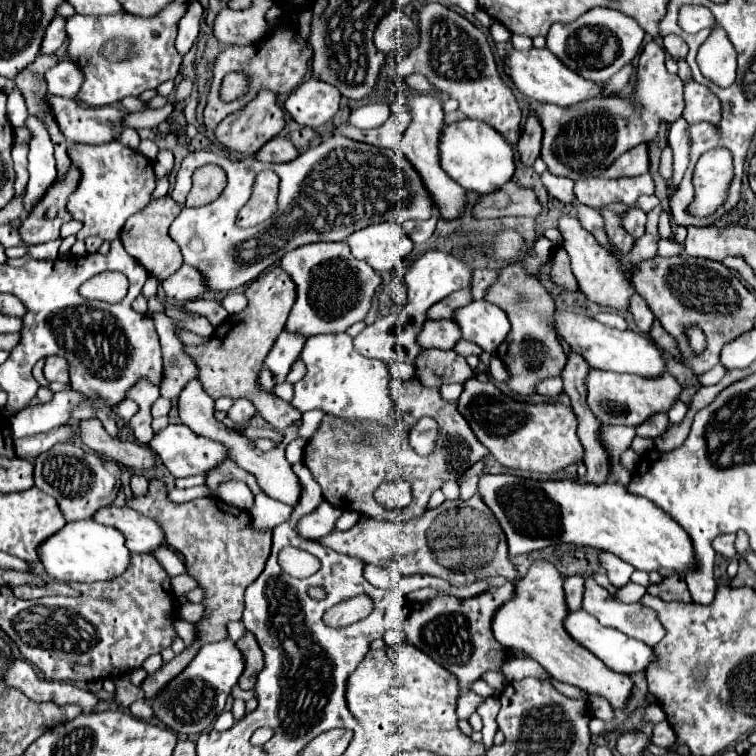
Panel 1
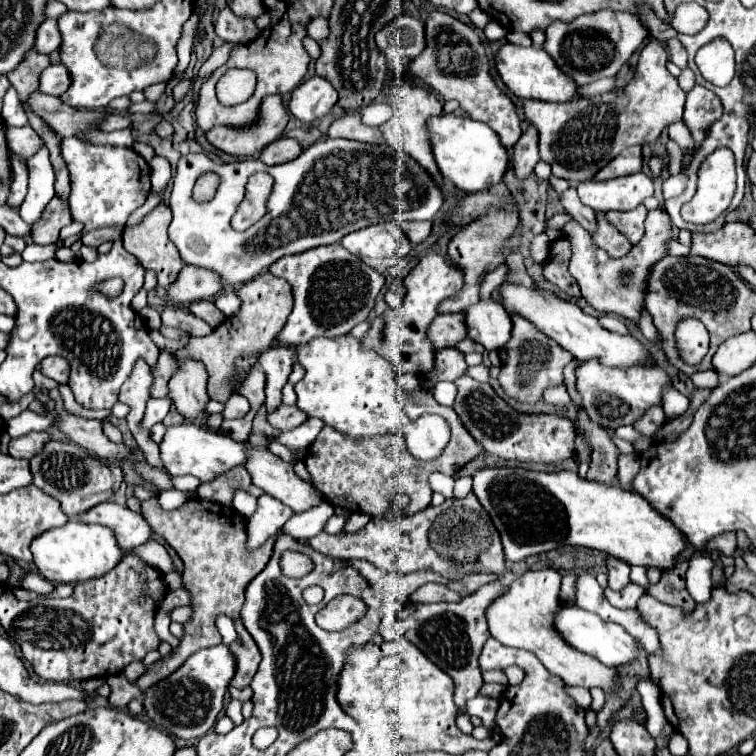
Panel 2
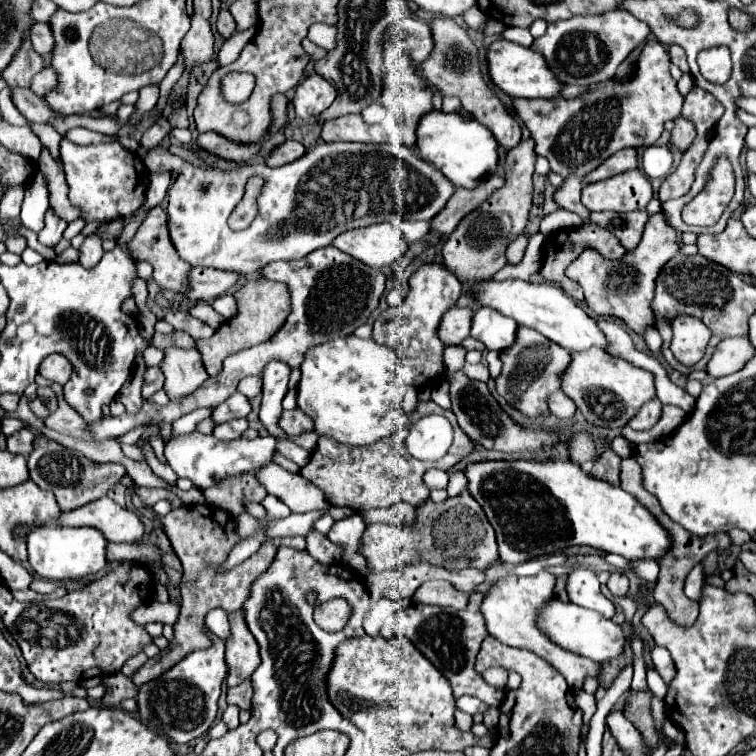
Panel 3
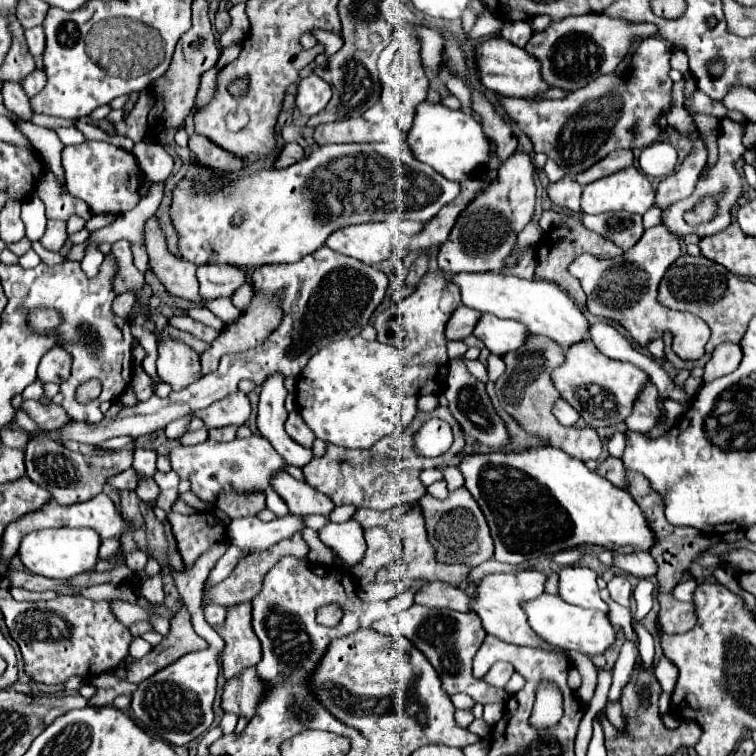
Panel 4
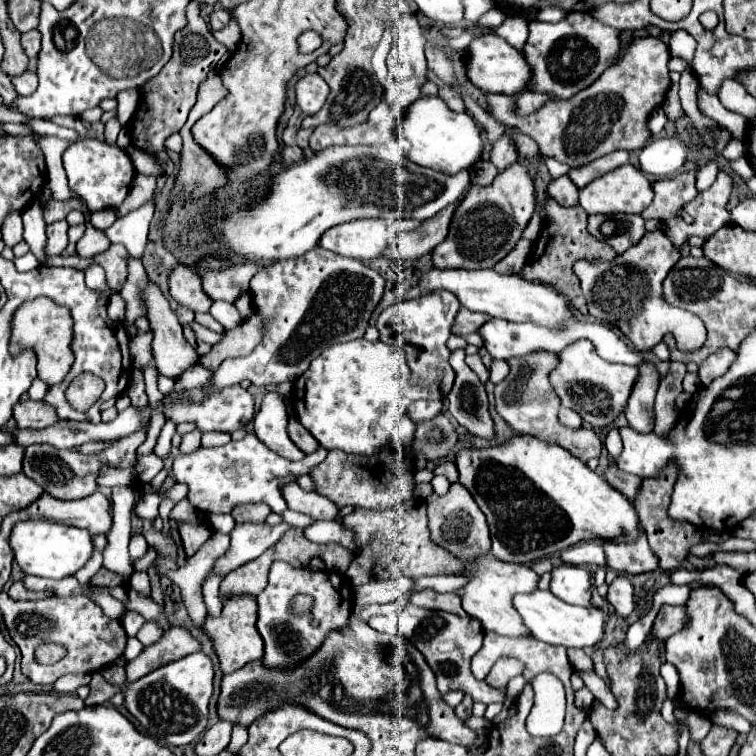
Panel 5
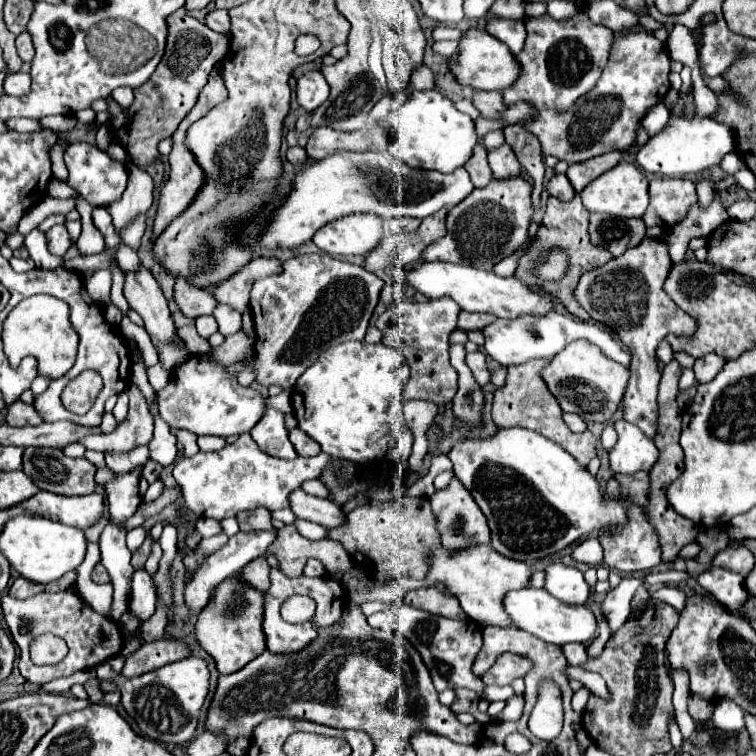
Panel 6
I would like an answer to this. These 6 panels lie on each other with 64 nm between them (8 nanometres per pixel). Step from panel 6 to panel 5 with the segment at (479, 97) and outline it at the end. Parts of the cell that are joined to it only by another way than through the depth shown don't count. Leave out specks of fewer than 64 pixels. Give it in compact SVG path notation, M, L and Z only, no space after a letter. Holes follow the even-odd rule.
M644 36L644 38L634 38L628 46L622 48L618 60L586 90L578 92L576 96L572 96L570 100L554 100L554 102L546 102L540 110L532 112L530 116L516 116L514 114L514 98L506 96L506 94L486 94L486 110L504 126L514 126L518 130L522 130L524 134L528 134L530 138L536 140L540 154L546 158L554 158L558 162L568 164L570 168L578 168L584 166L608 152L614 150L636 150L642 148L648 138L650 132L646 128L646 120L650 116L650 112L654 108L658 108L664 98L666 92L670 88L670 76L668 76L668 60L670 60L670 50L668 46L654 36Z

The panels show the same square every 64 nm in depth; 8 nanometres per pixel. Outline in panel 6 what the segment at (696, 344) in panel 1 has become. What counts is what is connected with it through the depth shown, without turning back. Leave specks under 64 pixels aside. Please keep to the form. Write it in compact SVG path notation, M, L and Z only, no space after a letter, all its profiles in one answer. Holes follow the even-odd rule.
M644 238L642 244L628 248L620 258L612 258L608 264L582 274L574 298L576 302L600 324L614 328L618 340L630 350L630 378L623 397L623 417L636 424L648 438L658 430L658 384L660 372L656 364L656 346L666 334L688 336L696 322L682 312L664 292L664 280L672 268L668 248L664 242Z

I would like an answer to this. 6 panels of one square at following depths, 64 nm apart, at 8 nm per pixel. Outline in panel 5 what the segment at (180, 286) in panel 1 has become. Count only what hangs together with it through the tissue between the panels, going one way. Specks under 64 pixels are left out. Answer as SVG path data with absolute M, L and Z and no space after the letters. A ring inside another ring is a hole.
M244 262L222 272L206 272L202 276L204 292L212 300L236 302L240 296L248 294L248 282L254 274L258 274L258 270L262 270L262 264Z

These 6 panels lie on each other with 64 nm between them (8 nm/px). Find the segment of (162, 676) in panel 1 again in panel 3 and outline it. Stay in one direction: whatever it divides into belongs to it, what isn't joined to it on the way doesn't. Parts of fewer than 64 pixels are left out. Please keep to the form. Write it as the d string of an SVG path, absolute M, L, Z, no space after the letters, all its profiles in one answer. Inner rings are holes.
M202 504L202 506L184 506L180 510L172 510L166 516L158 516L162 522L172 548L176 556L180 558L184 566L184 576L182 576L182 602L180 602L180 614L178 620L174 622L174 638L170 640L168 648L162 650L158 656L148 658L146 664L142 664L134 674L132 680L136 686L158 678L162 672L172 668L176 662L180 662L186 654L208 648L212 642L210 638L202 632L204 628L204 616L212 608L224 608L226 612L240 610L244 602L250 598L250 588L254 580L266 572L266 568L272 564L276 552L280 546L290 546L290 548L304 548L306 540L302 536L296 538L274 538L268 540L260 546L256 554L252 554L248 560L244 560L240 566L232 568L226 574L216 574L216 566L228 556L230 548L238 542L238 536L234 532L234 516L224 512L222 508L214 508L214 504Z

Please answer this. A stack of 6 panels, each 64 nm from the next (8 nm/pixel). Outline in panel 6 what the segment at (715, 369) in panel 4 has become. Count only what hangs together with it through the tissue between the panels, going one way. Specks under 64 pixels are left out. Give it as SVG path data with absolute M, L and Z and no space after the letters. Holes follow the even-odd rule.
M706 354L704 358L698 358L694 362L694 372L698 382L710 382L724 366L724 358L716 354Z

